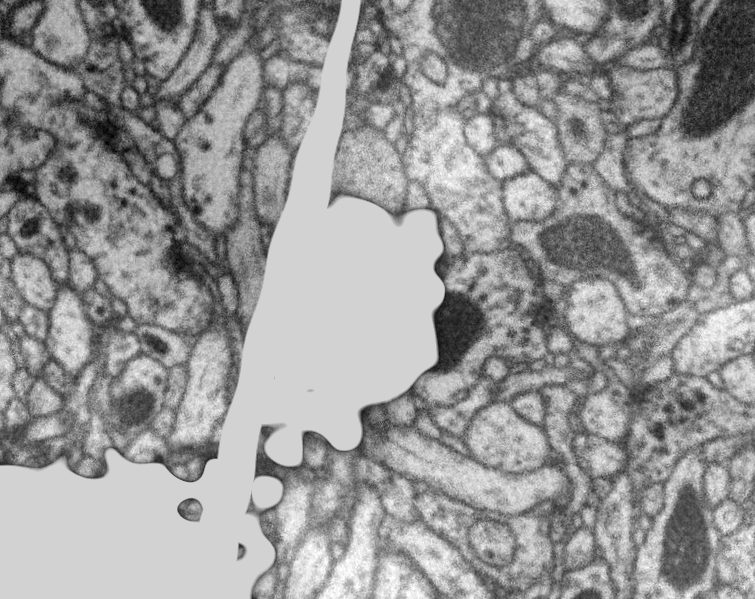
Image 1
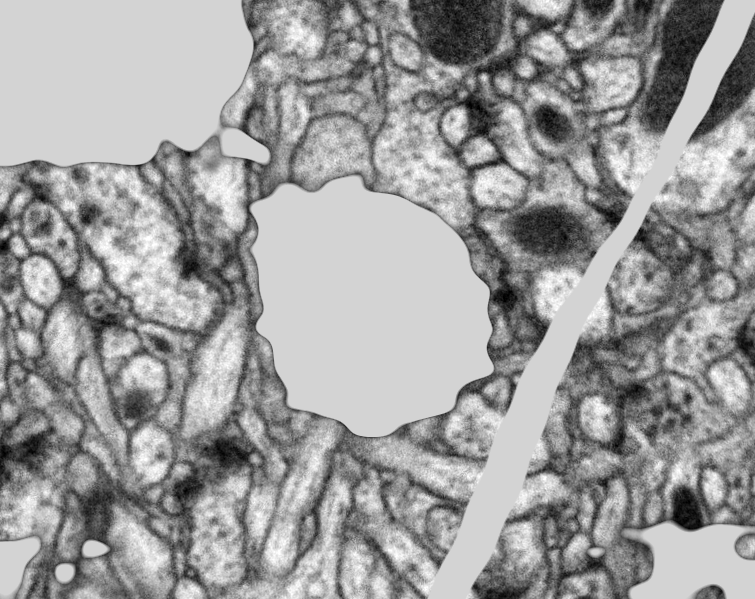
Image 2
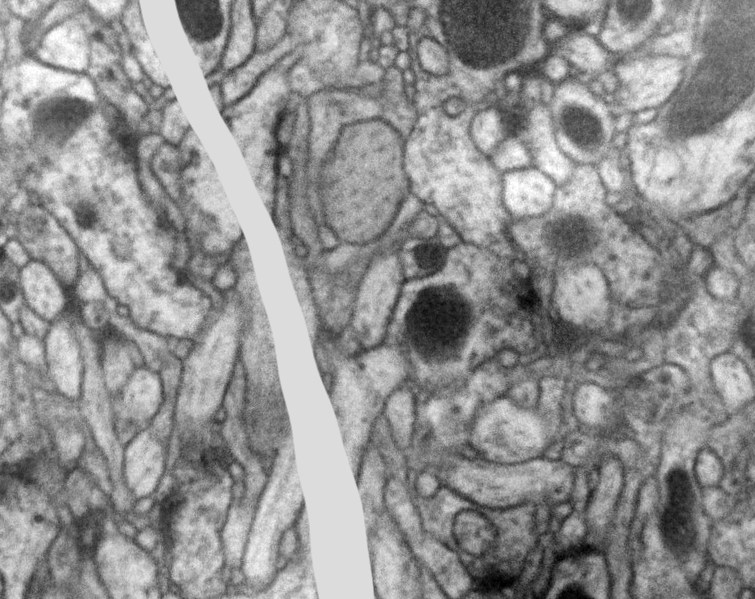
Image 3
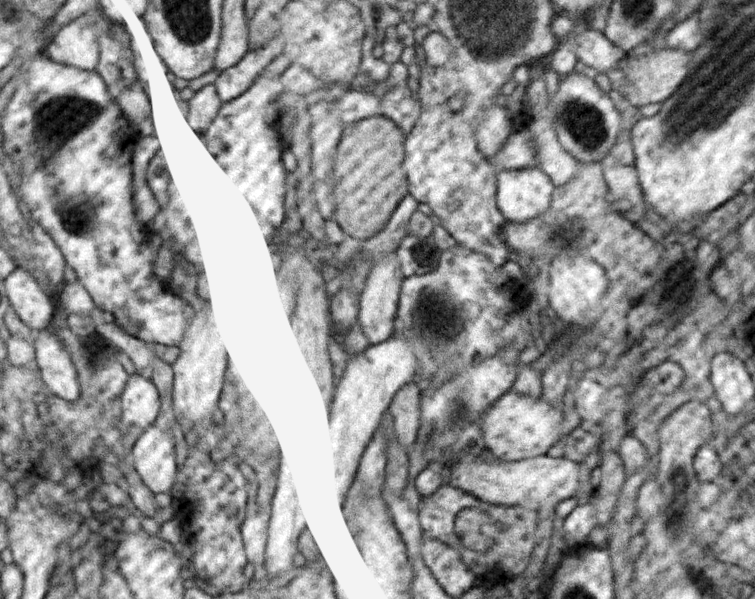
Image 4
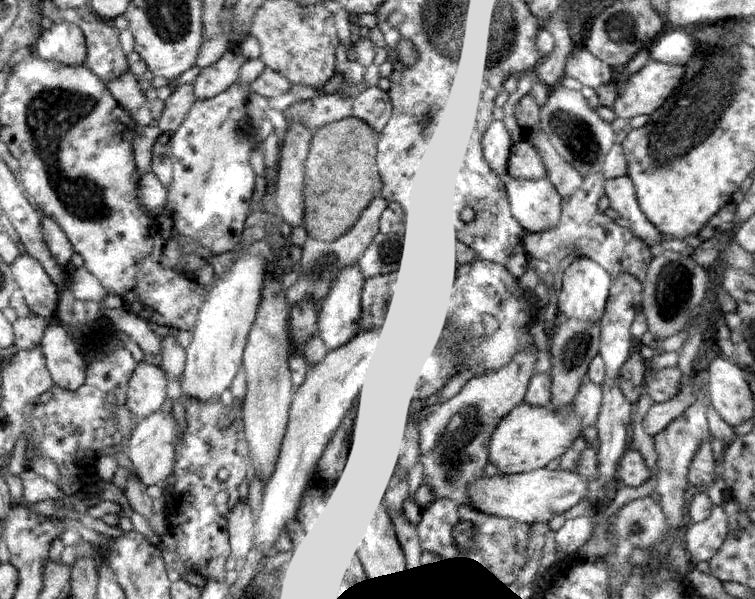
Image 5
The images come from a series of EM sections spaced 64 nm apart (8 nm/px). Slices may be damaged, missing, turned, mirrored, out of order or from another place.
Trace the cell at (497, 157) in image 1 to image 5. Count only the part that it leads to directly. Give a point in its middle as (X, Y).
(525, 162)

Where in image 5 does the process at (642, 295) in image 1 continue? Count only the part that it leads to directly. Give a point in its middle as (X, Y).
(584, 230)

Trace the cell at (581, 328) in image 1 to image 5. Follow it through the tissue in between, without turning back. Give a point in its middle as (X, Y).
(586, 288)

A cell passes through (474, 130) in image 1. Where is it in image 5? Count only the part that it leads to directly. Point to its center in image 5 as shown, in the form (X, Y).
(497, 144)

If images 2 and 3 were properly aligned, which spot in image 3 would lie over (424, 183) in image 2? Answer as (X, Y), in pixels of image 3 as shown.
(455, 188)

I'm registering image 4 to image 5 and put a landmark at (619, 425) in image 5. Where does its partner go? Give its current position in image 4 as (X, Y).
(619, 415)

